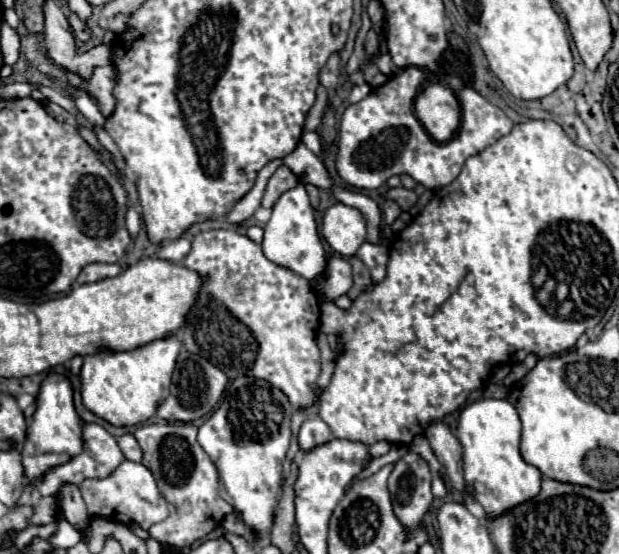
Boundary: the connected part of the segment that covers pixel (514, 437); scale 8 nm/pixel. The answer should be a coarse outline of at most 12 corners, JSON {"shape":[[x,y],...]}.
{"shape":[[484,398],[460,414],[464,480],[486,518],[540,492],[520,418]]}

